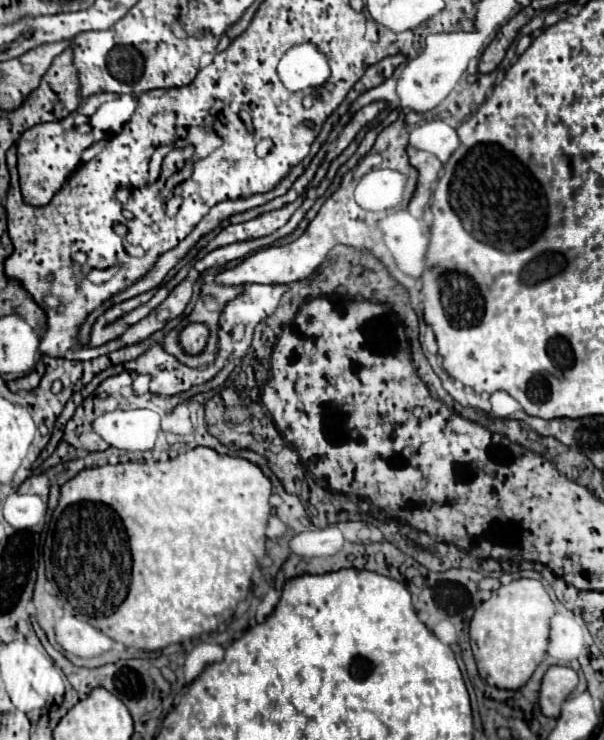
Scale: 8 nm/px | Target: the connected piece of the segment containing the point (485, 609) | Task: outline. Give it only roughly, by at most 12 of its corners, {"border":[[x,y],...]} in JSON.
{"border":[[516,579],[470,621],[478,673],[520,689],[554,615],[538,579]]}

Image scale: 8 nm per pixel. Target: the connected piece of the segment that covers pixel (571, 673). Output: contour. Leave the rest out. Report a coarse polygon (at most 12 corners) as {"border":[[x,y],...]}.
{"border":[[552,665],[544,673],[538,705],[558,717],[578,685],[576,671]]}

